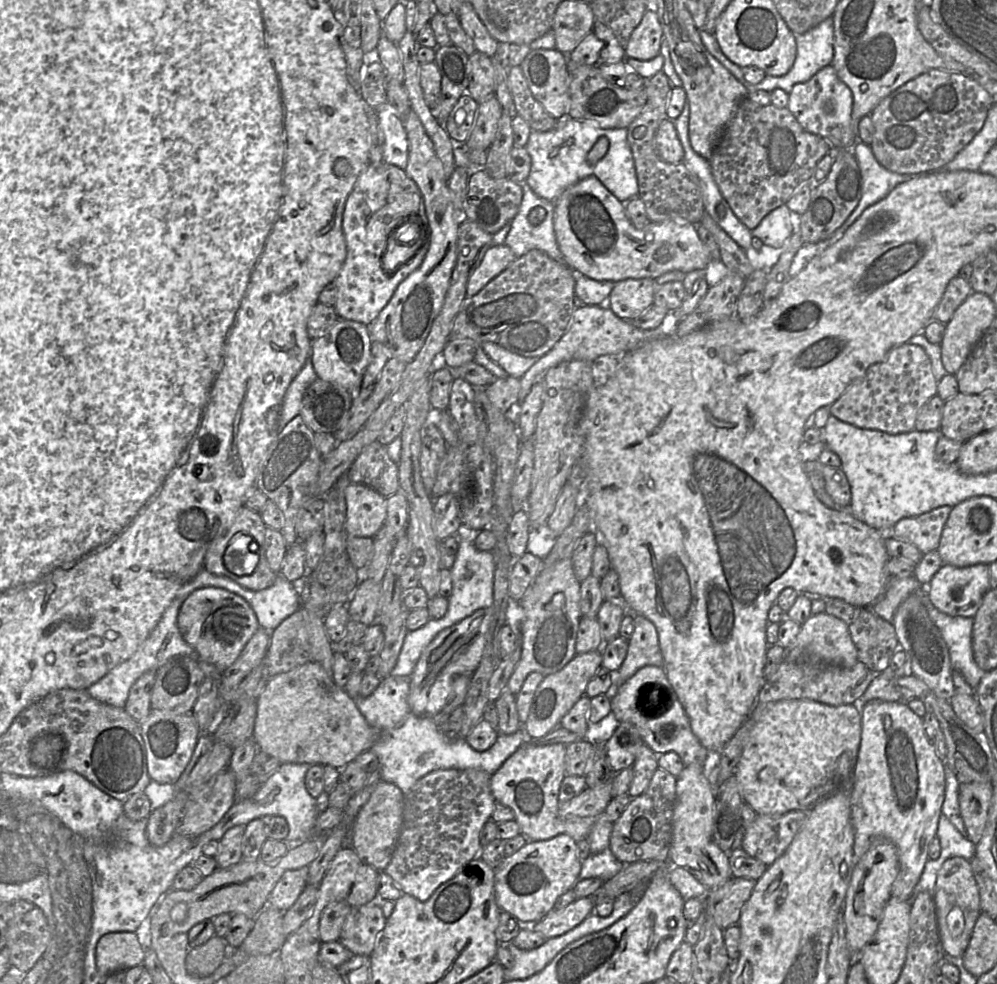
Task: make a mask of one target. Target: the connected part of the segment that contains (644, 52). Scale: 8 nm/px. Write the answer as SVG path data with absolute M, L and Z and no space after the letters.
M647 9L625 47L626 57L638 60L650 60L656 57L660 54L663 38L663 30L656 12Z

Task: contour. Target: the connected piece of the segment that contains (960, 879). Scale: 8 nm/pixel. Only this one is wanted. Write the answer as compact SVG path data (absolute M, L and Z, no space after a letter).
M952 857L943 863L937 874L934 901L943 952L945 955L963 957L981 913L980 893L971 861L962 857Z

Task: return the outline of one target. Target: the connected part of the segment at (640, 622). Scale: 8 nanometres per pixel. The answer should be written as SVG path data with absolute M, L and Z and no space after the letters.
M633 615L634 631L628 641L626 658L615 673L616 684L625 682L644 666L663 667L663 656L655 625L642 615Z

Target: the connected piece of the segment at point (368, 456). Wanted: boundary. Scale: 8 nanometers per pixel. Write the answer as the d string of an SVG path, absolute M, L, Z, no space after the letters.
M378 441L367 446L347 471L351 483L366 485L385 498L400 489L399 467L389 457L386 449Z

